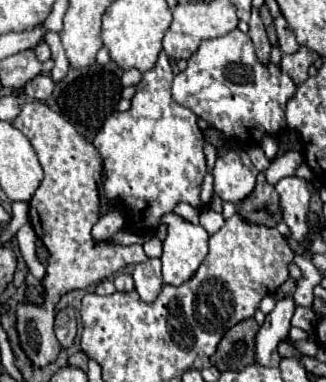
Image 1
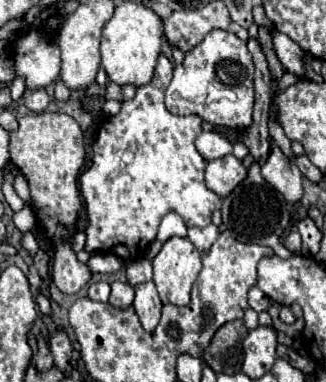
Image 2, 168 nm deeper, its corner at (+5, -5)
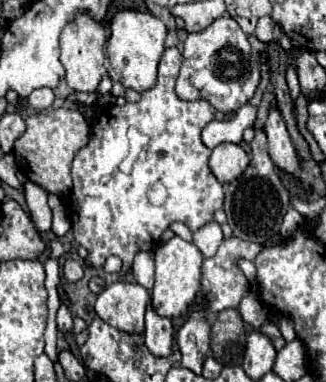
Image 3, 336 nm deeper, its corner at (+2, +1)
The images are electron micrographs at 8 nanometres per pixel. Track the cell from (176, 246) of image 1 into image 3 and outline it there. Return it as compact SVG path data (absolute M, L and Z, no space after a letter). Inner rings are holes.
M174 236L172 240L164 242L154 250L154 258L156 258L156 282L152 288L152 308L158 316L180 318L192 306L200 290L200 266L204 256L194 244L182 240L180 236Z

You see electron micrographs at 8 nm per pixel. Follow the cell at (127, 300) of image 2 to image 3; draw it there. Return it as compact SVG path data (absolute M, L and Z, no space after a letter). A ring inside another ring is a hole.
M116 282L98 294L94 310L110 326L128 334L142 334L148 304L150 292L144 286Z

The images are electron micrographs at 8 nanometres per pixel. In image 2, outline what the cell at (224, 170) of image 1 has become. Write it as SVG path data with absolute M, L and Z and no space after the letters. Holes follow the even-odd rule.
M233 154L207 162L205 182L207 188L213 190L219 198L229 196L243 180L247 178L247 170Z

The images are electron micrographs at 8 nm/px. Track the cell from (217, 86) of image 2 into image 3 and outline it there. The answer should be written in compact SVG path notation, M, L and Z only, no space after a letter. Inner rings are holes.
M230 16L216 18L208 28L188 34L184 60L176 82L176 94L184 100L208 100L220 112L236 112L256 92L260 84L260 54L250 46L248 36Z

